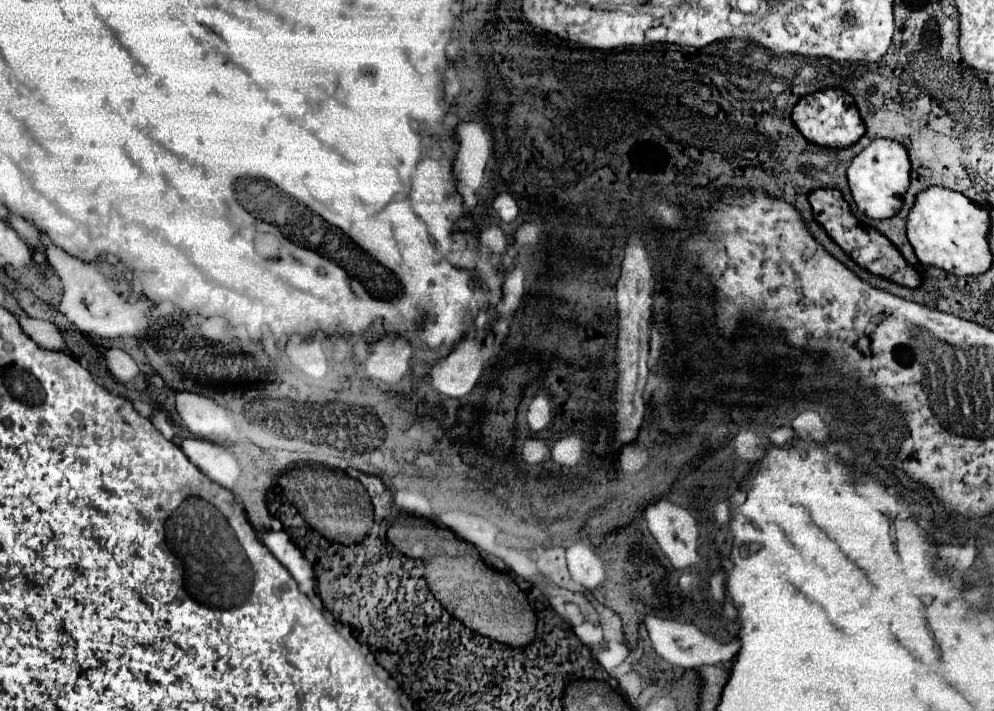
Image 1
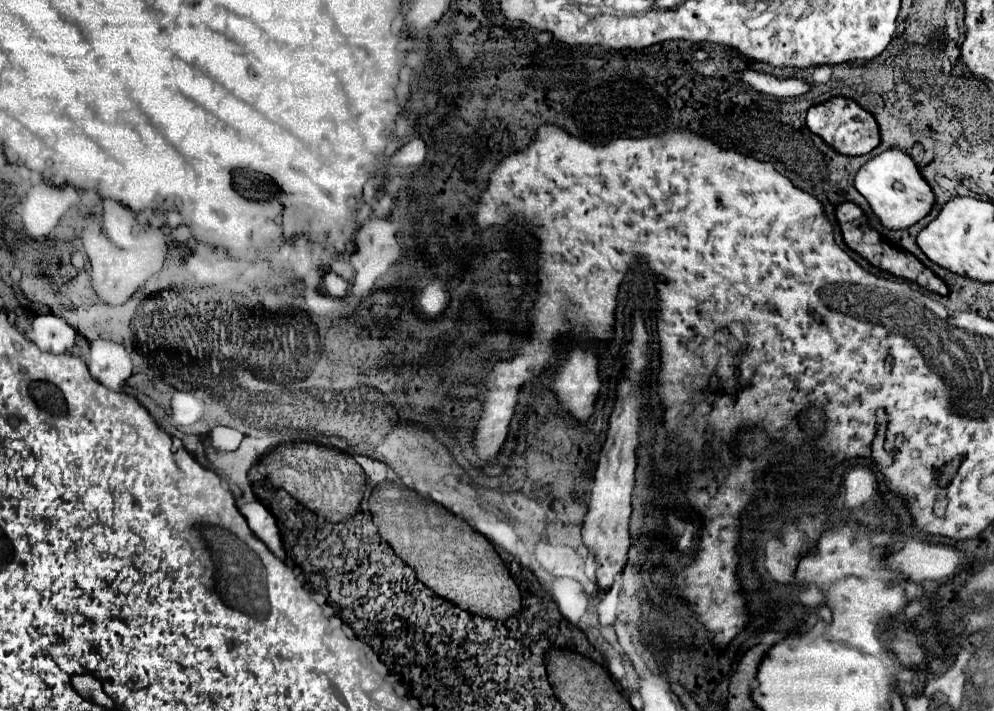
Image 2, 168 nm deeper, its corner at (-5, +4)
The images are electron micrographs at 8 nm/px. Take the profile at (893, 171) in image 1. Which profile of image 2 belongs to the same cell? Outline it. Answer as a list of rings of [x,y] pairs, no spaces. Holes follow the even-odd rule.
[[[899,148],[885,150],[883,154],[869,160],[855,176],[855,188],[865,196],[877,218],[887,226],[889,230],[907,230],[915,226],[919,220],[923,220],[935,204],[935,194],[927,180],[921,176],[919,168],[911,160],[909,154],[905,154]]]

